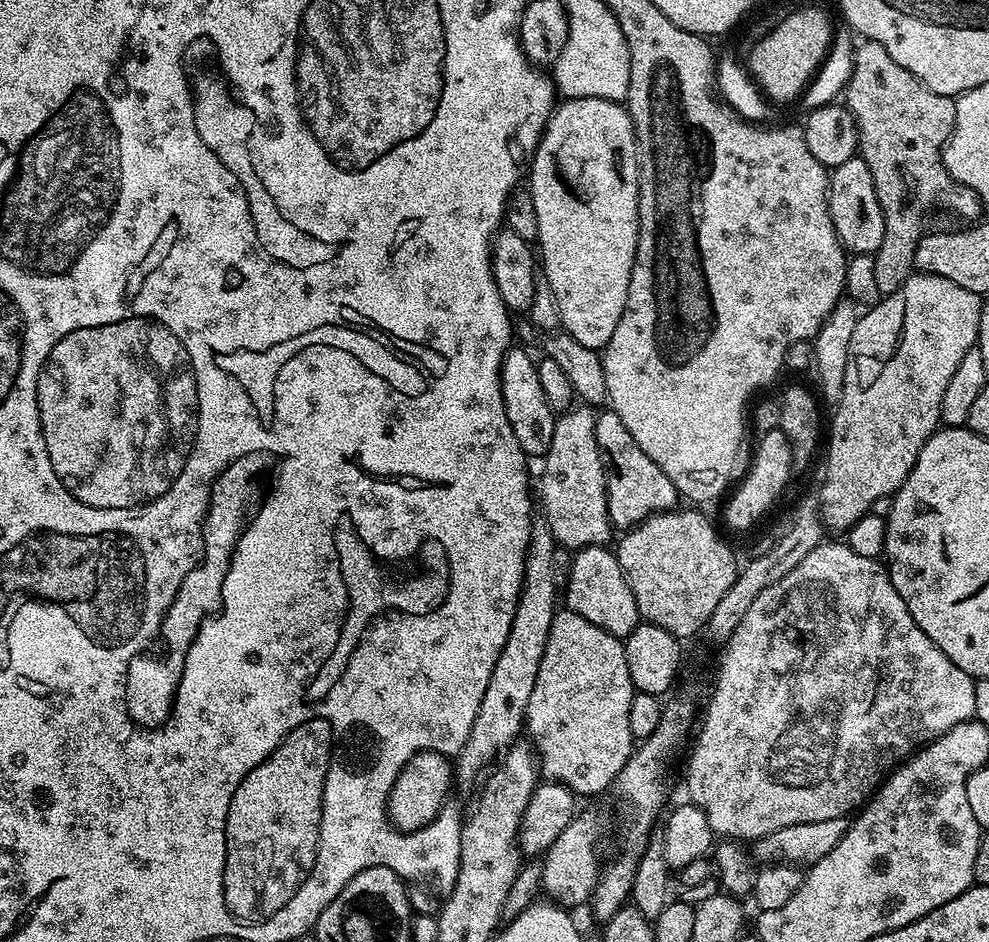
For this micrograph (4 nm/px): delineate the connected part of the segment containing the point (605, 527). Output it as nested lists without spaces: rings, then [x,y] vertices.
[[[575,405],[557,417],[553,441],[542,464],[542,514],[548,520],[557,545],[569,550],[607,545],[614,533],[614,525],[608,516],[608,478],[604,458],[597,446],[596,414],[589,405]]]

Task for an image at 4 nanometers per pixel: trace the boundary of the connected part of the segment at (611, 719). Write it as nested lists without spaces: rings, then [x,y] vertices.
[[[557,611],[552,617],[526,717],[526,736],[528,732],[527,739],[538,757],[539,771],[543,775],[545,772],[549,781],[565,784],[580,798],[596,796],[607,788],[611,789],[634,751],[630,734],[633,695],[623,643],[606,630],[594,626],[594,622],[586,622],[586,618],[577,612]]]

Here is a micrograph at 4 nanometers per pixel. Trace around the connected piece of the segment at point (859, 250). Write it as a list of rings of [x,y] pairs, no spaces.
[[[853,158],[842,162],[842,166],[831,169],[828,185],[828,213],[832,219],[834,230],[840,243],[852,254],[875,254],[880,248],[884,233],[884,211],[878,202],[878,194],[874,186],[874,178],[870,166],[862,158]]]

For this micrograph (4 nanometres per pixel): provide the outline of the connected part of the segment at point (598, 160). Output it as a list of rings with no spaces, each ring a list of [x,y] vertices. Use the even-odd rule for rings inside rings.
[[[578,96],[565,99],[564,102],[565,104],[561,108],[559,105],[548,117],[548,123],[530,156],[530,164],[532,160],[530,191],[534,210],[538,214],[538,234],[540,235],[538,252],[542,257],[542,276],[547,280],[552,296],[556,299],[563,331],[576,339],[582,346],[603,350],[610,342],[610,338],[614,338],[614,330],[618,330],[618,322],[626,310],[628,291],[630,290],[630,274],[636,257],[636,239],[640,233],[640,157],[636,142],[636,128],[632,125],[632,118],[628,114],[627,107],[615,100]]]

